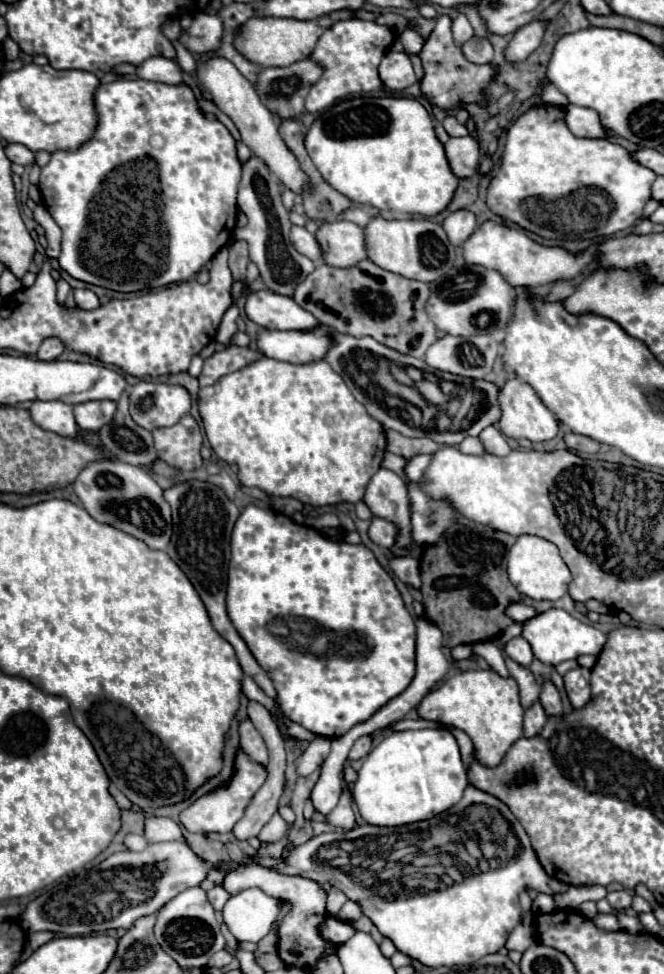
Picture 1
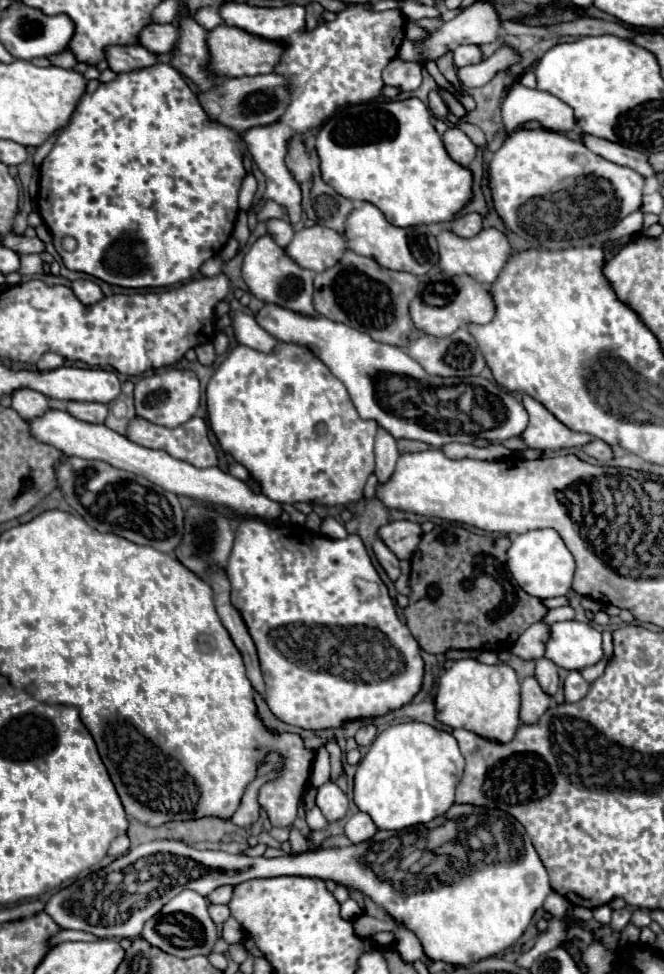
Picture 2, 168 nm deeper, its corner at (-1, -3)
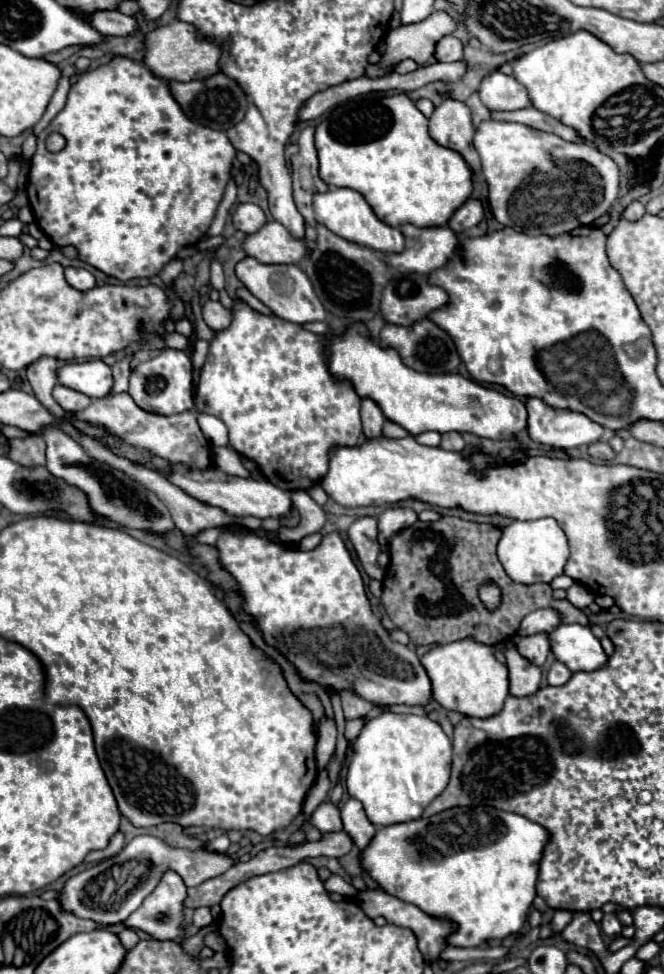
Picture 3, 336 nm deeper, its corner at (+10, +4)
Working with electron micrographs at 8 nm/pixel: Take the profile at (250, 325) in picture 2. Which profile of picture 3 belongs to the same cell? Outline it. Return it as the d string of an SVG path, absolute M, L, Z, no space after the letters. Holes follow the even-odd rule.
M207 300L203 304L203 320L209 328L213 328L215 332L219 330L225 330L229 324L231 324L231 310L223 308L221 302L213 302L213 300Z

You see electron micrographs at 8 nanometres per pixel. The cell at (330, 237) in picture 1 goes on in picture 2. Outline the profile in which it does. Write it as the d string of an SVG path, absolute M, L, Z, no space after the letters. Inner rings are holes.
M314 225L310 229L298 229L292 243L284 251L300 267L320 273L322 269L330 269L330 265L336 265L346 249L348 245L344 233Z

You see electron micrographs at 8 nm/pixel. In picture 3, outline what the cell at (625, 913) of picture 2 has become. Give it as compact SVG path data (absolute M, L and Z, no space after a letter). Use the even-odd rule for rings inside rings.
M605 914L603 920L601 920L601 930L607 934L607 936L613 936L613 934L619 934L621 932L621 922L617 920L615 914Z

